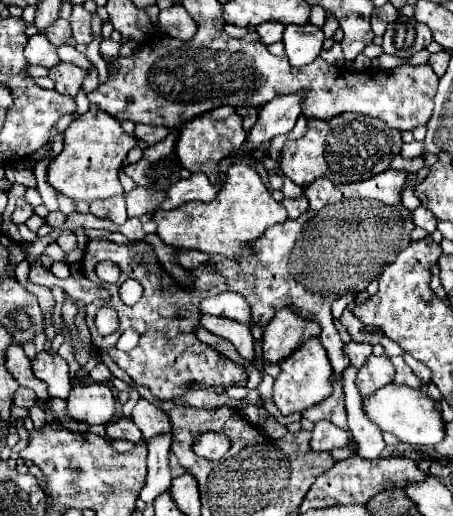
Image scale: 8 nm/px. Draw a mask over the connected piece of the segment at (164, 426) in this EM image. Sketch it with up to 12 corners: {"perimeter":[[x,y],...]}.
{"perimeter":[[139,399],[131,421],[145,439],[171,433],[167,413]]}

